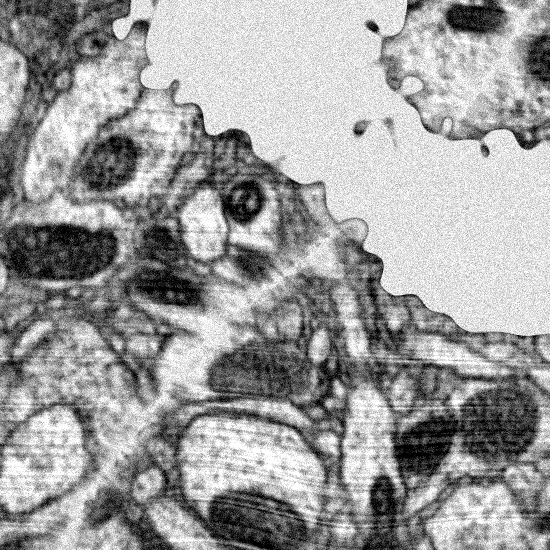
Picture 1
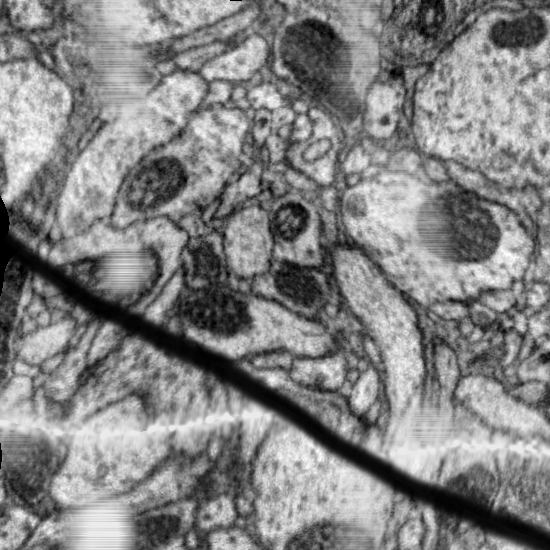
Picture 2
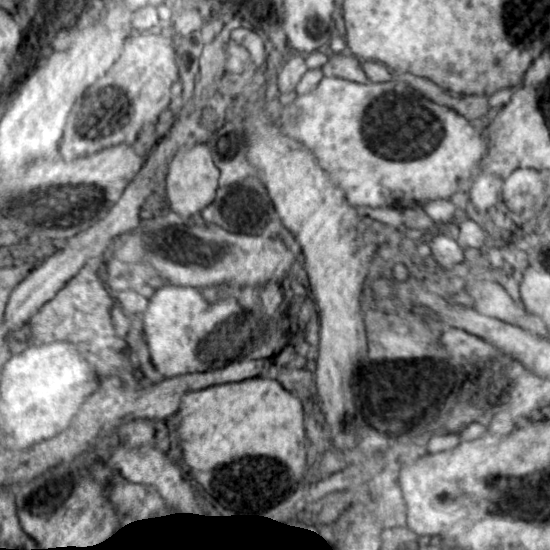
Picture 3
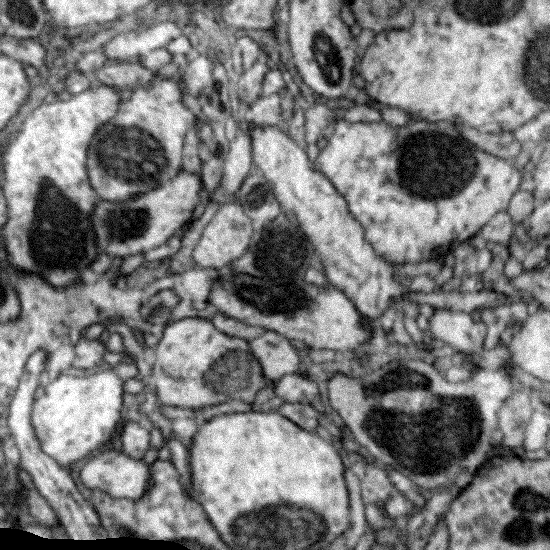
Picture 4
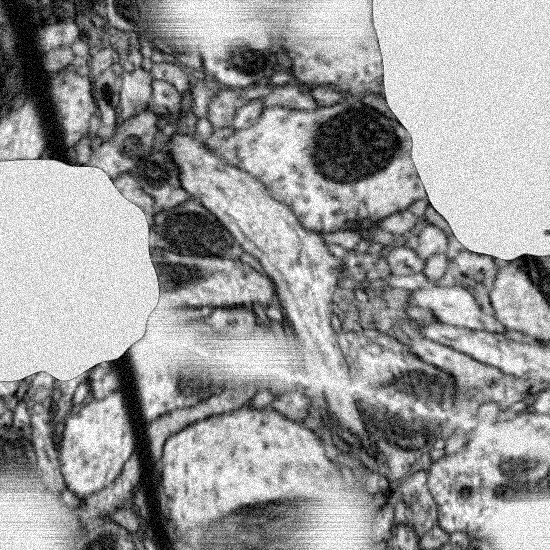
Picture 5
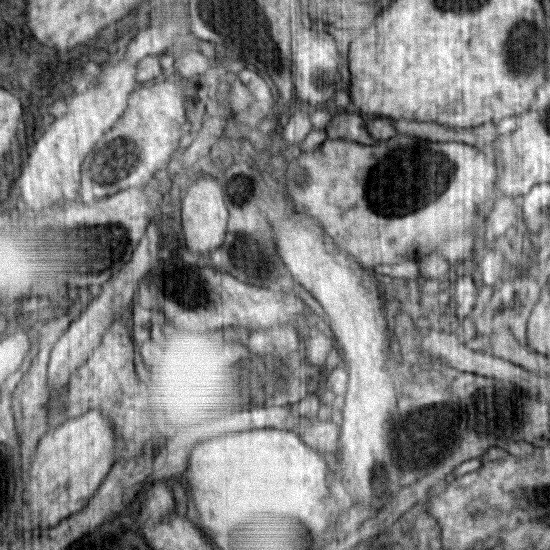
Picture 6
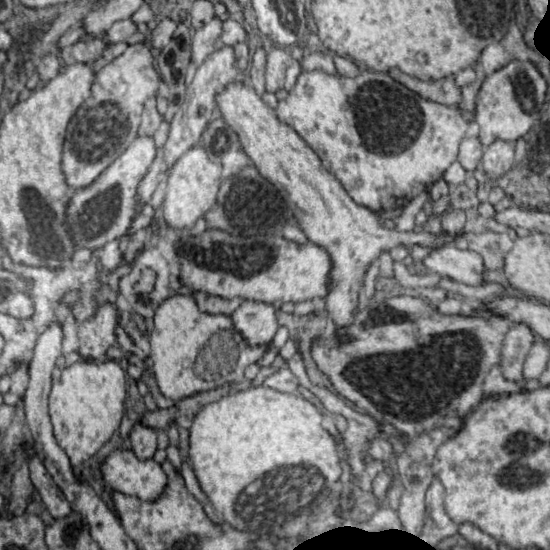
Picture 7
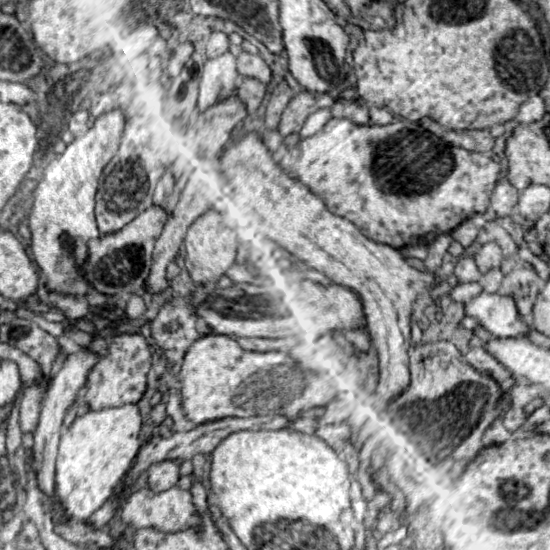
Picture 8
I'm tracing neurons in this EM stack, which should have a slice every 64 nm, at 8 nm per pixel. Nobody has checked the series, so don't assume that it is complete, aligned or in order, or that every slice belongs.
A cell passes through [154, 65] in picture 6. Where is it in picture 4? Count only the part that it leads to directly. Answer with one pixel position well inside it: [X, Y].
[154, 60]

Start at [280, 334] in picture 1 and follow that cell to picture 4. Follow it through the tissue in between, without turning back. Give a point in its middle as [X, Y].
[274, 353]

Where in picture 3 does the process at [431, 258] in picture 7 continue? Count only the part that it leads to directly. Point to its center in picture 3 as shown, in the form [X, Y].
[492, 299]

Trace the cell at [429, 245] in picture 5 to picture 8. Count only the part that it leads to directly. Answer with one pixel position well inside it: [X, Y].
[484, 263]

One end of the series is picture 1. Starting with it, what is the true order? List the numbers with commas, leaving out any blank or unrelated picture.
1, 2, 6, 3, 5, 8, 7, 4

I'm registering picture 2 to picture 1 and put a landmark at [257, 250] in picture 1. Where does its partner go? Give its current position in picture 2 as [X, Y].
[302, 268]

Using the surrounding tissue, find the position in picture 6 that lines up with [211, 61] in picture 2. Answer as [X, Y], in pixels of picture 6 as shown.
[136, 37]

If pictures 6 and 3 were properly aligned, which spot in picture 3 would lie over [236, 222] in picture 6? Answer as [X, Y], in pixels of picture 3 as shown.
[228, 177]

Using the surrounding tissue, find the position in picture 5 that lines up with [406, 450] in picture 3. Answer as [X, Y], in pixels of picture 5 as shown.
[429, 457]

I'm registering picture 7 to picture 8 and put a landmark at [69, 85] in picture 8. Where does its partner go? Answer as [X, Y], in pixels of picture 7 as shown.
[37, 27]

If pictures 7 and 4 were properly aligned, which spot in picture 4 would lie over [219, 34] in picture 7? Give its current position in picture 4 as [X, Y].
[259, 83]

